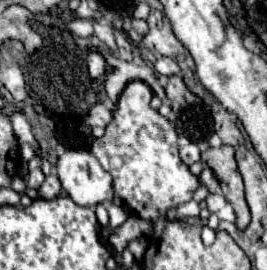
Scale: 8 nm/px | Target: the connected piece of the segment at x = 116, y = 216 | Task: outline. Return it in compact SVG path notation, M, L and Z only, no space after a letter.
M112 204L112 206L108 208L108 214L110 214L110 226L104 230L104 234L106 234L108 230L120 226L120 224L126 220L126 210L124 210L122 206L114 206L114 204Z

